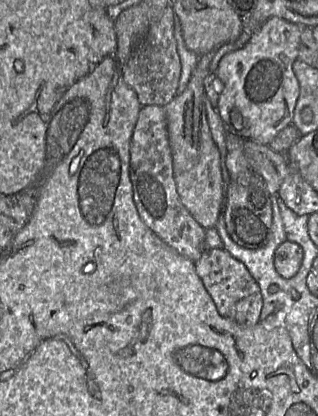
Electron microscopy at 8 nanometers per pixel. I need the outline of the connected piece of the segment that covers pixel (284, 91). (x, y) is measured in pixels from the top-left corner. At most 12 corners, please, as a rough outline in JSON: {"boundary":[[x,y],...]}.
{"boundary":[[269,18],[222,57],[216,110],[268,146],[291,124],[302,30]]}

